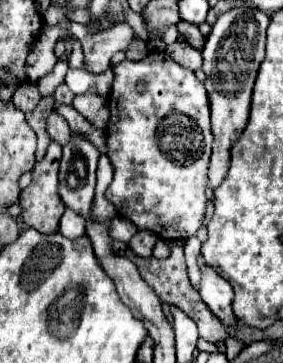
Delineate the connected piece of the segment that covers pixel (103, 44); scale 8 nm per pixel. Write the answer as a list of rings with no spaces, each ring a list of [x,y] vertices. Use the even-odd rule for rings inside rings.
[[[70,21],[68,33],[82,43],[86,69],[90,73],[102,73],[110,67],[110,57],[118,51],[126,51],[136,39],[134,29],[126,21],[118,21],[108,29],[98,31],[98,35],[86,35],[86,29]]]

